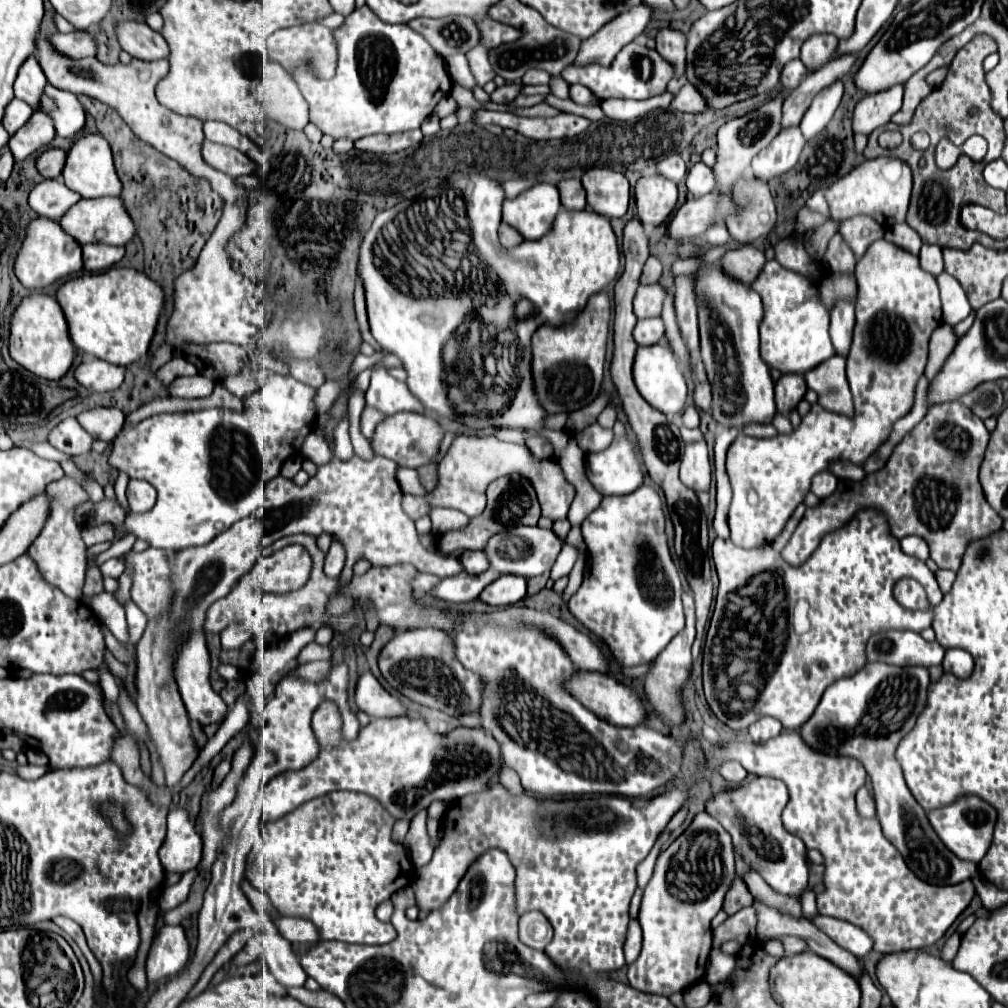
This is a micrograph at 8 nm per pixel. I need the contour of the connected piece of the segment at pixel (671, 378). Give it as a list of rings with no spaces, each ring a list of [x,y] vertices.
[[[656,343],[650,347],[638,347],[632,375],[634,375],[634,383],[638,387],[638,393],[642,393],[646,403],[650,403],[654,409],[662,411],[664,415],[676,415],[684,409],[688,387],[686,387],[682,369],[680,369],[674,353],[666,343]]]

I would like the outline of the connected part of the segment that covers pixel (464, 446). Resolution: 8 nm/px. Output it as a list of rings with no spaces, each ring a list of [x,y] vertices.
[[[460,435],[458,439],[454,439],[448,453],[438,463],[438,485],[434,487],[434,491],[430,491],[424,497],[404,493],[402,507],[406,515],[414,521],[428,515],[430,509],[434,507],[450,507],[466,513],[468,517],[476,517],[486,507],[486,487],[498,477],[508,473],[520,473],[534,485],[544,517],[552,521],[566,519],[576,489],[572,483],[566,481],[556,459],[538,459],[526,445],[516,445],[498,441],[496,437],[476,437],[476,435]]]

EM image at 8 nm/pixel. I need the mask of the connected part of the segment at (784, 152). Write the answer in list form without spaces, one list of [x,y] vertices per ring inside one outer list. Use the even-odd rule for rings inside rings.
[[[800,127],[782,129],[772,143],[754,157],[752,173],[764,181],[784,175],[790,171],[790,167],[794,167],[794,163],[798,163],[798,155],[802,153],[804,145],[806,139]]]

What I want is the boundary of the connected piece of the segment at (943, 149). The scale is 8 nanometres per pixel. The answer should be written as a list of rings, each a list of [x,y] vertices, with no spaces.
[[[946,137],[940,139],[940,143],[936,145],[936,165],[940,169],[950,169],[960,155],[962,155],[962,149],[956,147],[952,141],[948,141]]]

